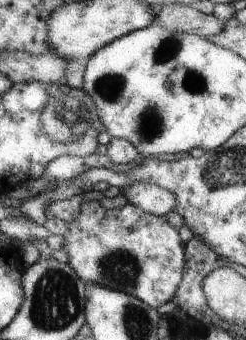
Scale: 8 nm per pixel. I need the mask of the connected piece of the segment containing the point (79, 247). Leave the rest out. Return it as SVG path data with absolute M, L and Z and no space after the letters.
M85 200L80 205L79 215L66 224L63 251L69 255L69 265L86 284L97 283L103 287L111 287L115 291L136 296L156 309L175 297L184 275L187 247L181 241L179 231L165 216L153 215L140 207L133 207L129 202L121 209L106 209L99 201Z

